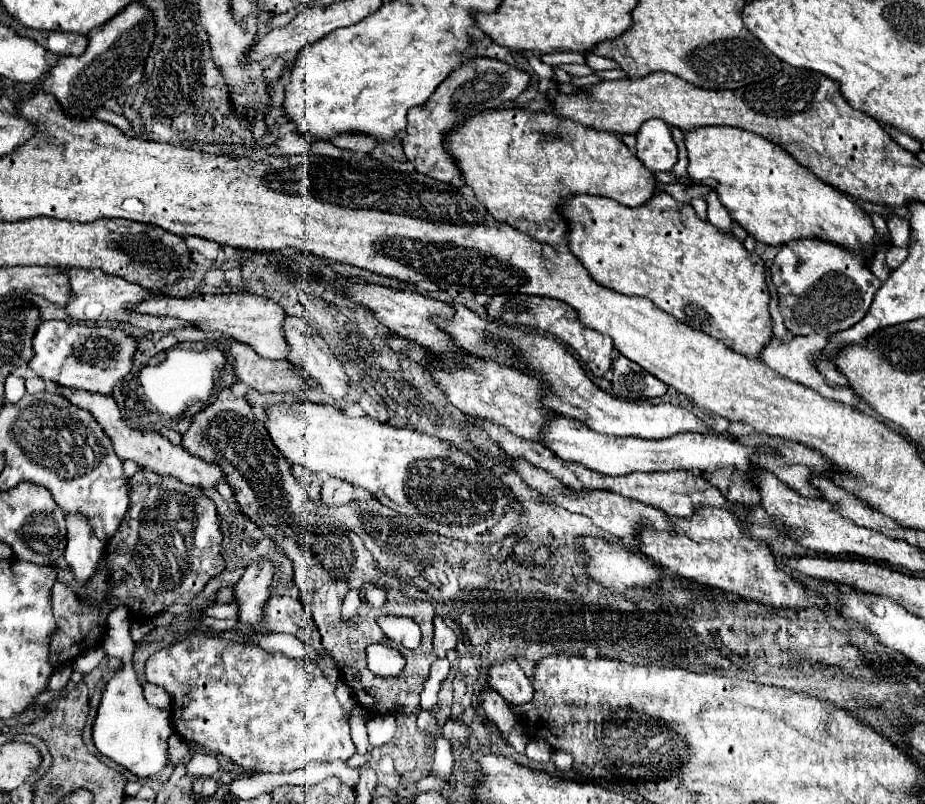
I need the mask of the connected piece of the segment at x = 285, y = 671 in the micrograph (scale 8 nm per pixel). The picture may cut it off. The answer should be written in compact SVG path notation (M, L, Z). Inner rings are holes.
M189 636L151 654L145 664L145 674L149 682L163 686L171 694L171 716L179 736L209 752L231 758L245 770L293 772L311 762L347 762L355 754L349 724L335 696L335 688L309 660L289 658L281 652L269 652L255 644Z

